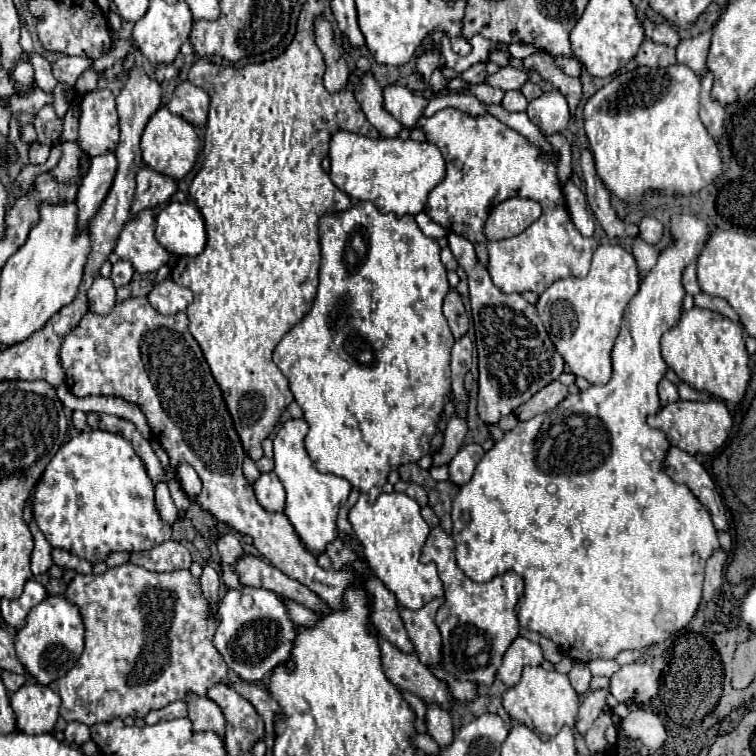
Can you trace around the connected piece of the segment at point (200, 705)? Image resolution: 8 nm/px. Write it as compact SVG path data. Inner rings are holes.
M187 693L187 707L195 733L213 731L219 737L225 735L225 717L217 703L213 703L207 697L199 697L195 693Z

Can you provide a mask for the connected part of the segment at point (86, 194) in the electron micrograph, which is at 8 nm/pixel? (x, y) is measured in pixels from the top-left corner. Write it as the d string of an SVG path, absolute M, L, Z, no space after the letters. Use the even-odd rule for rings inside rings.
M113 153L99 155L91 159L91 167L83 177L77 193L77 233L83 233L91 225L91 217L95 217L95 209L99 209L99 201L107 197L117 171L117 161Z

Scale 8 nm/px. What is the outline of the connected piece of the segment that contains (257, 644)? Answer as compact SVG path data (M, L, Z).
M243 587L239 591L227 591L219 605L219 627L213 637L213 645L223 655L229 669L233 669L245 683L259 683L279 667L285 665L293 671L291 649L297 637L297 625L287 613L285 601L267 589Z

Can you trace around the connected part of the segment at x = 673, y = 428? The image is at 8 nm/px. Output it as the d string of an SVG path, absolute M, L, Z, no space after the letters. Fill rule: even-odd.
M717 399L699 401L699 403L695 403L695 401L669 403L667 407L661 407L659 413L649 419L649 423L653 427L663 429L667 433L667 439L671 445L675 445L691 455L697 455L697 453L709 455L709 453L719 451L725 445L729 431L733 427L733 419L731 419L725 403L721 403Z

